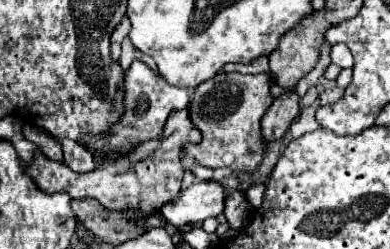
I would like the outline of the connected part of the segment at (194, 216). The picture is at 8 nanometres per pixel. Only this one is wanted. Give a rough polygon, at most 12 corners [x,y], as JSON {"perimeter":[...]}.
{"perimeter":[[217,181],[189,185],[161,207],[173,225],[217,217],[225,191]]}

